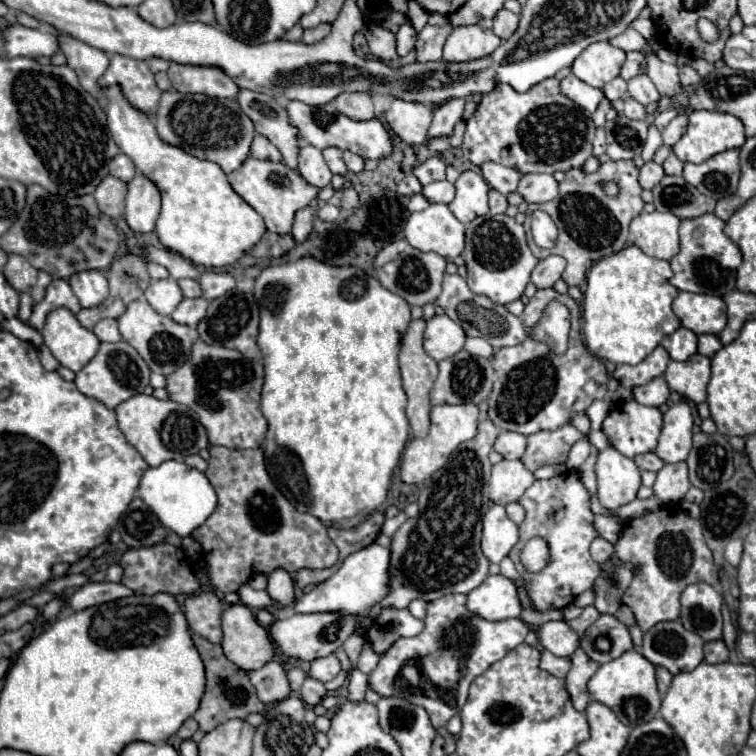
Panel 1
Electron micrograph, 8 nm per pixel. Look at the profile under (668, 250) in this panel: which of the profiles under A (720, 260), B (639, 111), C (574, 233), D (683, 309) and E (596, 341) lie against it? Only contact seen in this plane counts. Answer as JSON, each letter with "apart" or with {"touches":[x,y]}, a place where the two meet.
{"A":{"touches":[678,241]},"B":"apart","C":{"touches":[629,225]},"D":"apart","E":{"touches":[646,253]}}

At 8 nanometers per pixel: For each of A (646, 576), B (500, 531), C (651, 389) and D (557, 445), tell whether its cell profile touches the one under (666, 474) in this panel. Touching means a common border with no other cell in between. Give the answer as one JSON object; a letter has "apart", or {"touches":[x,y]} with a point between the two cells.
{"A":{"touches":[670,503]},"B":"apart","C":"apart","D":"apart"}

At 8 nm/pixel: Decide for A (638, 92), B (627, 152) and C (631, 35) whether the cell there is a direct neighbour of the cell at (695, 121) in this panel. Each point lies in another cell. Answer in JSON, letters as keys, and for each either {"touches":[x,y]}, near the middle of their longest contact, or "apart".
{"A":"apart","B":"apart","C":"apart"}

